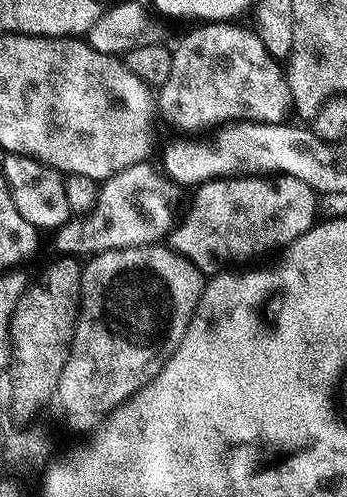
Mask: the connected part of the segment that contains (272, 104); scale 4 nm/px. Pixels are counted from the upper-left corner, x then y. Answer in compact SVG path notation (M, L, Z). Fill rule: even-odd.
M234 21L229 22L213 22L210 24L196 25L196 30L191 30L176 46L171 50L171 59L173 60L173 68L169 68L169 80L165 80L165 84L158 87L157 90L157 110L164 118L172 122L179 132L199 132L202 126L218 127L225 122L281 122L284 121L292 113L291 93L289 92L289 84L287 83L287 75L284 67L280 65L276 59L269 56L269 52L265 52L265 44L261 44L261 40L256 36L254 29L243 26L235 26Z

